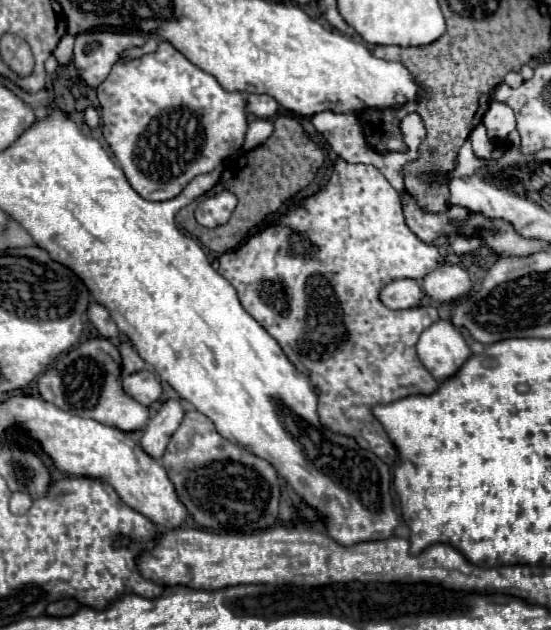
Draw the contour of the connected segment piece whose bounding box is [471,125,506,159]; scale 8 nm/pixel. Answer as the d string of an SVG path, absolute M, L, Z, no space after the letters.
M477 125L477 129L471 133L471 143L473 143L473 151L479 159L497 159L505 153L506 149L487 137L487 131L483 125Z

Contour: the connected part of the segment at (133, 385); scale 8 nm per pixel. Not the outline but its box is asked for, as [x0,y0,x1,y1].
[121,369,161,407]

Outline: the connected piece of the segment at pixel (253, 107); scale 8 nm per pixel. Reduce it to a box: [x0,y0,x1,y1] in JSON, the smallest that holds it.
[247,95,279,119]

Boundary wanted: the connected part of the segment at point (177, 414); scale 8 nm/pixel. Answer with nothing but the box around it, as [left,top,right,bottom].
[141,399,185,459]

